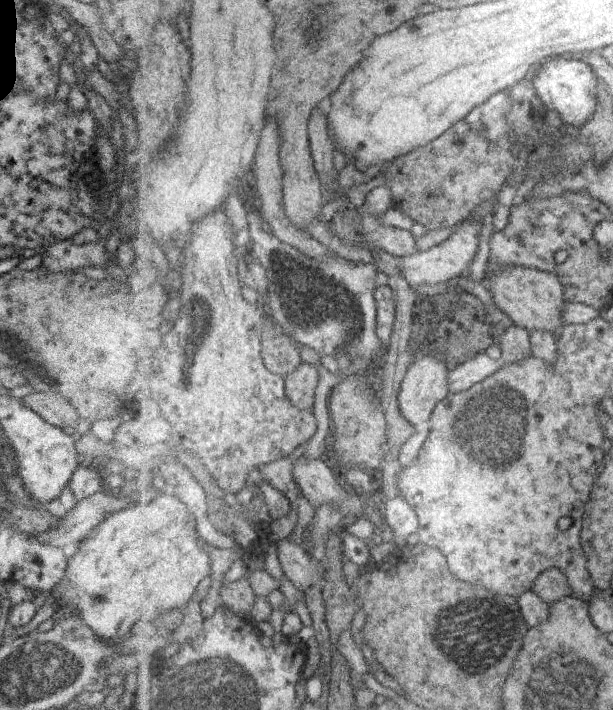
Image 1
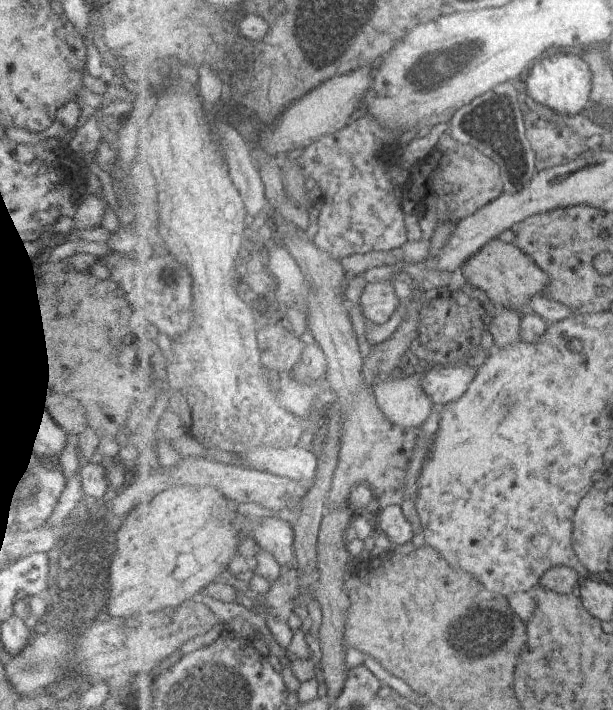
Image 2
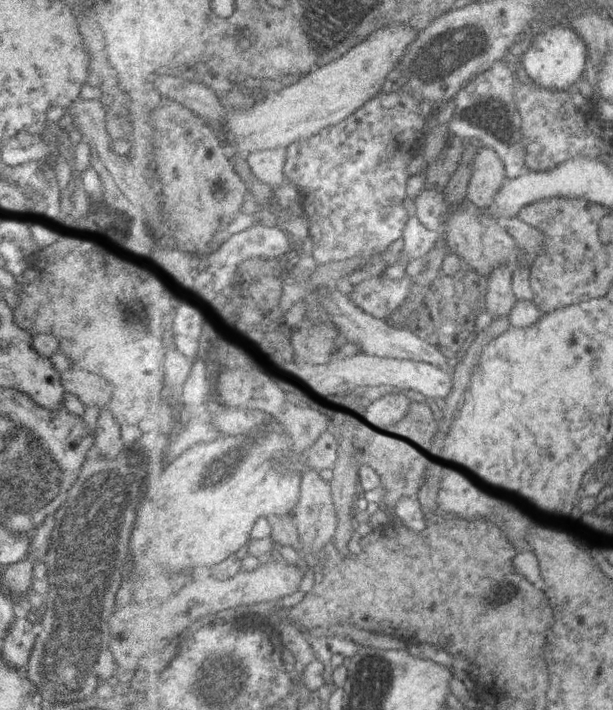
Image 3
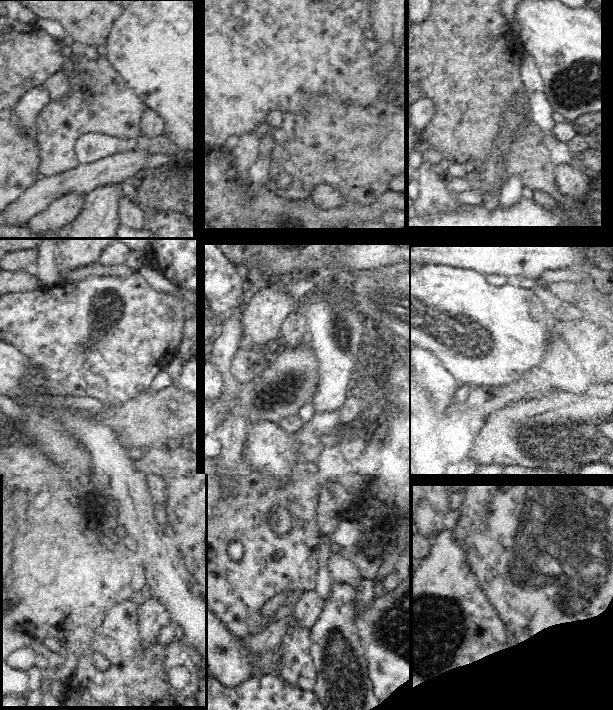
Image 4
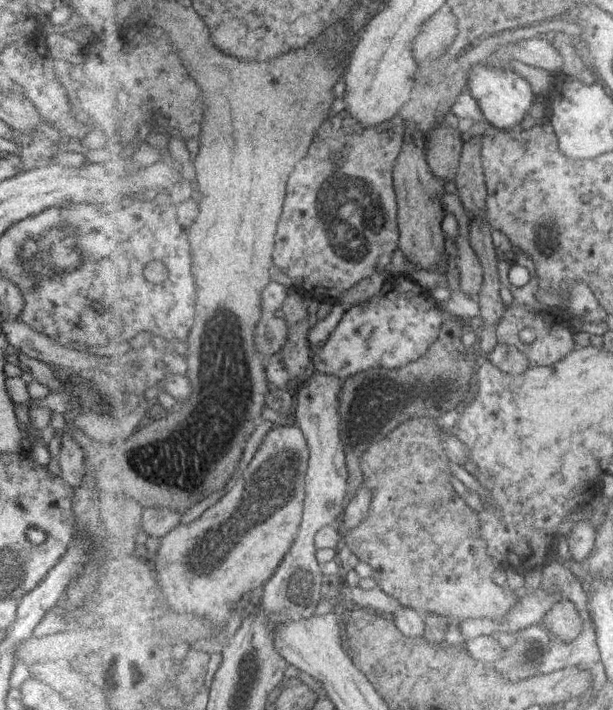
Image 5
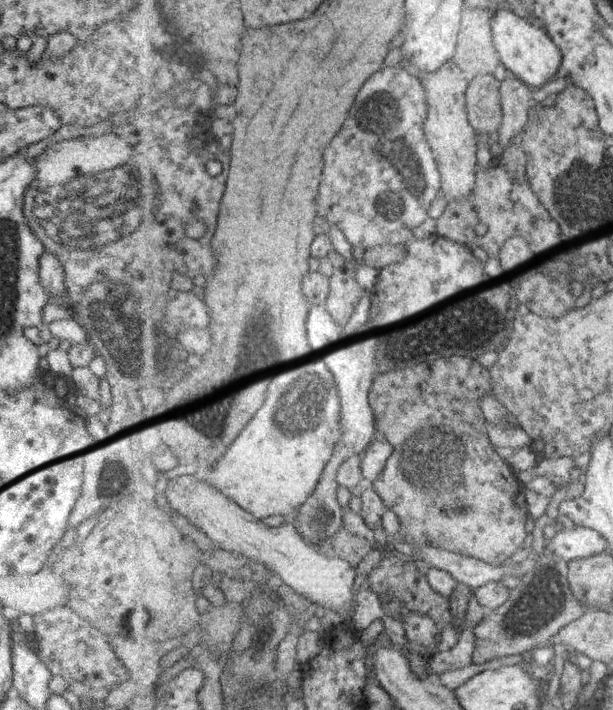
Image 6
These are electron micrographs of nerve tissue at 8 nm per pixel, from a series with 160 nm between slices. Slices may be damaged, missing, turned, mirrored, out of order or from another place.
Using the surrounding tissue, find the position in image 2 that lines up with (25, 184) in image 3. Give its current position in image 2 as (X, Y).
(32, 181)

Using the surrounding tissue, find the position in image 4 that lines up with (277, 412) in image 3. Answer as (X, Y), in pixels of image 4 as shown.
(392, 314)

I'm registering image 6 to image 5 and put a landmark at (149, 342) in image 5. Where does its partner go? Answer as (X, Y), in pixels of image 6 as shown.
(179, 297)

